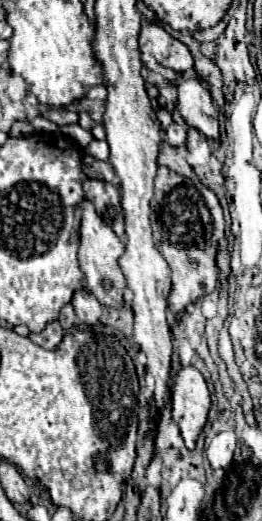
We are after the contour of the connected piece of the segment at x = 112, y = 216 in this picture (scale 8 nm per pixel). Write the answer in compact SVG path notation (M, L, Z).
M99 179L83 181L85 197L95 205L97 215L121 237L123 231L123 211L121 211L121 195L115 183L103 183Z

